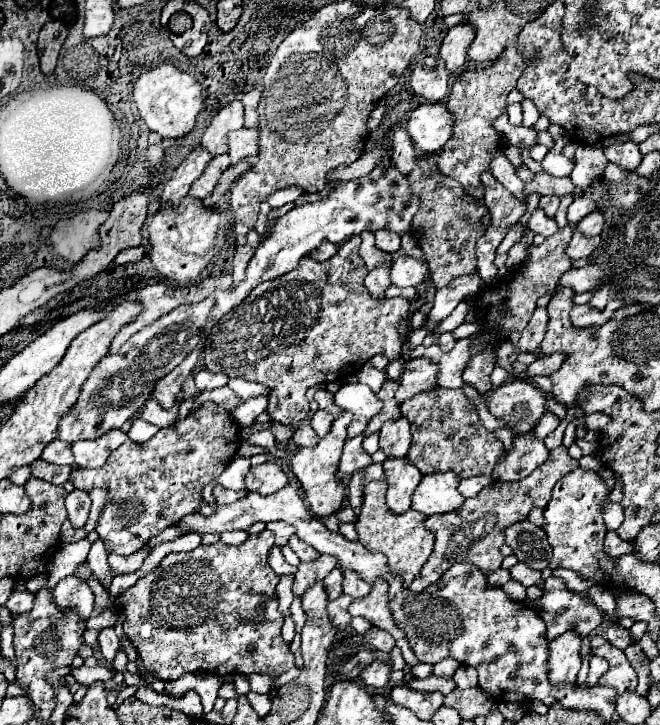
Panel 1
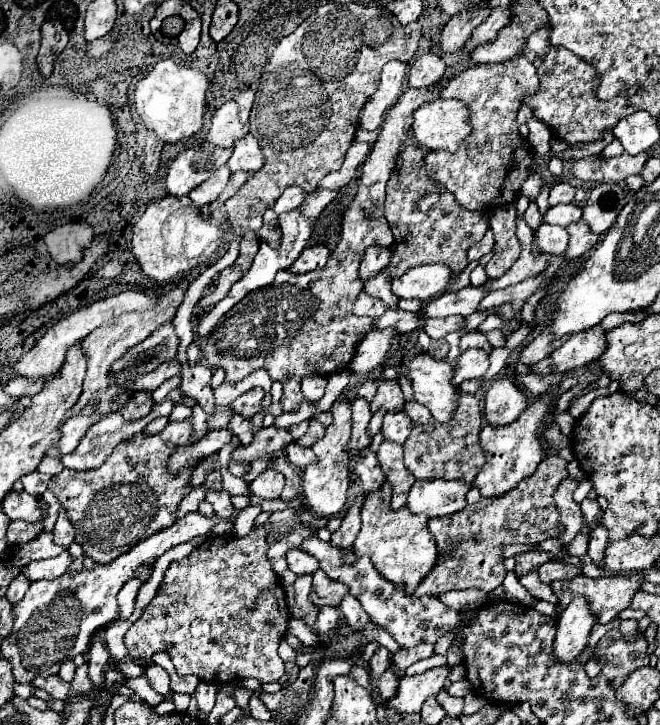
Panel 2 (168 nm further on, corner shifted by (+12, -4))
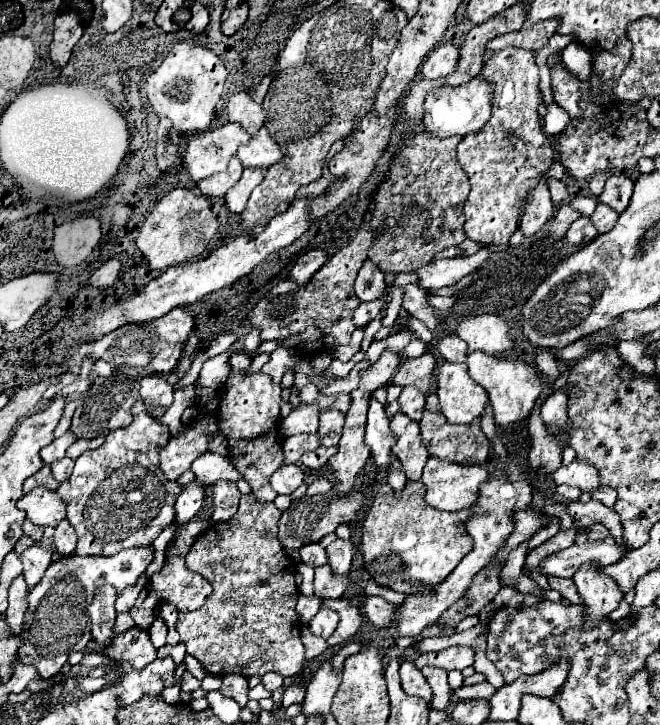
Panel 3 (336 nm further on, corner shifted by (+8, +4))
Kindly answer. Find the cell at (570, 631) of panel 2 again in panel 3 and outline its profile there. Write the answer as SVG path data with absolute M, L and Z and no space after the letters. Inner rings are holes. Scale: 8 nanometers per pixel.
M586 566L580 568L574 576L580 598L584 598L584 620L582 630L592 630L600 624L602 618L608 618L610 612L618 608L618 602L624 598L620 588L610 576L600 576L598 568Z

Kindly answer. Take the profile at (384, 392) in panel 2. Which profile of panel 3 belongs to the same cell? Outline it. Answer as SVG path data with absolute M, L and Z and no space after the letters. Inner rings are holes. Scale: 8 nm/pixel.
M426 352L420 358L406 360L398 368L398 372L390 380L390 384L398 384L402 388L416 386L422 392L430 392L434 388L434 366L436 366L436 358L430 352Z

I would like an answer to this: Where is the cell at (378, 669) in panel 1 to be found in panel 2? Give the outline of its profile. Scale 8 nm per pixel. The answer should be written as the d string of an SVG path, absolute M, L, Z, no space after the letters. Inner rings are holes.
M388 668L386 670L386 674L376 682L376 688L378 688L378 692L380 692L380 698L386 702L386 700L390 700L392 696L396 696L396 686L398 686L398 676L396 676L396 672L392 670L392 668Z

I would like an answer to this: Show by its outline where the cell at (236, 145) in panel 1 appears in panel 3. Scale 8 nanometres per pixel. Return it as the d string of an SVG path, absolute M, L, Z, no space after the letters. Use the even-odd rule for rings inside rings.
M262 128L252 136L248 144L242 144L238 148L238 160L242 166L250 168L270 168L282 158L282 152L278 150L276 142L268 136L268 132Z

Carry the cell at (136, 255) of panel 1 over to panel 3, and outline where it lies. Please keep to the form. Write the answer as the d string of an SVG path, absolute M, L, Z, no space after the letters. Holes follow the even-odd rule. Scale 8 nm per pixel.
M108 260L108 262L104 262L104 264L92 274L90 284L96 286L96 288L106 288L106 286L110 286L110 284L116 280L120 268L122 268L120 260Z

